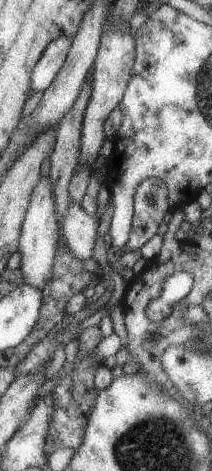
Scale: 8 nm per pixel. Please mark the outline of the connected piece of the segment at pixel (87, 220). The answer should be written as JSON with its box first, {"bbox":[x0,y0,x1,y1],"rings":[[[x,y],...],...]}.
{"bbox":[60,201,98,261],"rings":[[[69,201],[67,212],[60,223],[67,249],[76,259],[84,261],[92,255],[98,223],[95,216],[86,214],[80,205]]]}

